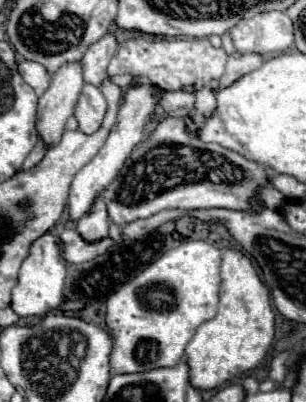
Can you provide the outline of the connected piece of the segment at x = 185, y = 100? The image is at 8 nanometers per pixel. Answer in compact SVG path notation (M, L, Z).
M164 92L162 100L160 100L160 106L162 110L168 114L168 116L186 116L192 108L194 108L194 94L192 92Z

